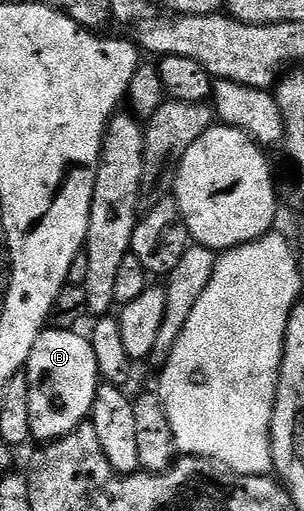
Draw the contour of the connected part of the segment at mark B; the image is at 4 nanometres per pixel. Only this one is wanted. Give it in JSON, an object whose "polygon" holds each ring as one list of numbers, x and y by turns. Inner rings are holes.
{"polygon":[[47,328,36,340,36,344,30,353,30,359,26,361,24,373,28,380,30,395,28,396,28,408,32,412,31,439,35,443,45,444,54,442,58,438,68,436,81,422,90,418,90,409,94,403,94,397,100,385,98,369,96,368,96,352,92,352,92,344,85,333,73,330,55,330]]}

